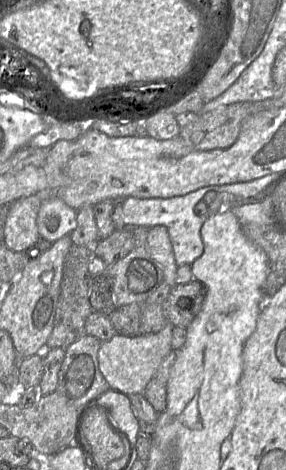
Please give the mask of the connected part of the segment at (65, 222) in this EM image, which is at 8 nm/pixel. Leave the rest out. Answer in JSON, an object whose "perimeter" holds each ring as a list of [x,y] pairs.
{"perimeter":[[[59,197],[46,199],[37,214],[40,237],[55,242],[69,235],[77,226],[77,210],[68,206]]]}

